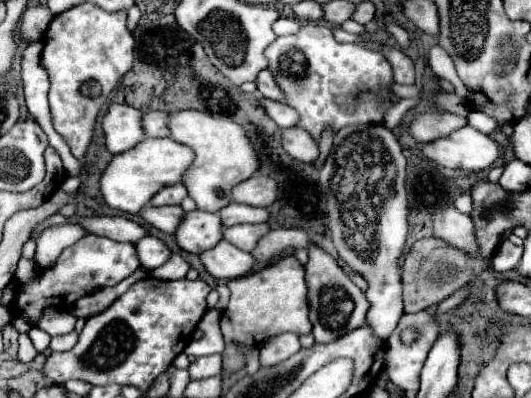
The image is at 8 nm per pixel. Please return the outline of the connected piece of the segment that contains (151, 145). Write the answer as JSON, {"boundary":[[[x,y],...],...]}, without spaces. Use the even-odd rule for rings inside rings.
{"boundary":[[[170,137],[164,139],[144,139],[138,147],[116,155],[100,179],[100,191],[106,203],[114,209],[122,209],[126,213],[140,213],[148,201],[168,185],[182,183],[184,173],[194,161],[194,151]]]}

